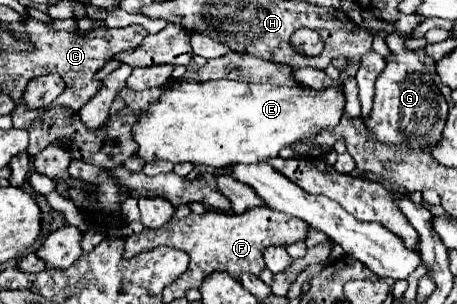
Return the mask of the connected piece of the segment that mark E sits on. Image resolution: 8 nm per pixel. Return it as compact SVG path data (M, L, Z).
M187 78L179 84L173 84L171 88L165 88L165 94L151 104L145 114L141 114L137 126L133 126L133 134L139 144L137 154L147 162L159 158L173 164L191 162L195 166L213 168L225 168L235 162L255 164L279 156L283 148L293 146L295 142L315 140L315 136L323 130L333 130L345 112L345 102L345 94L335 86L313 90L305 84L285 88L273 84L249 84L233 80L201 82L197 78Z

